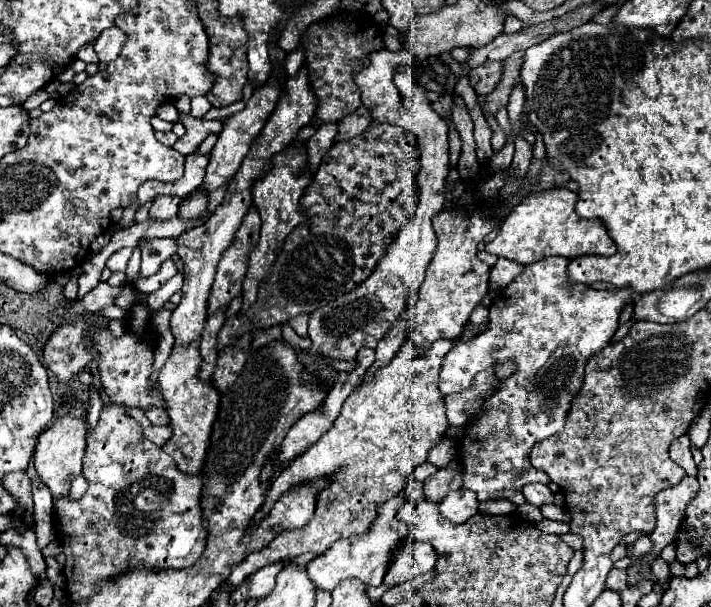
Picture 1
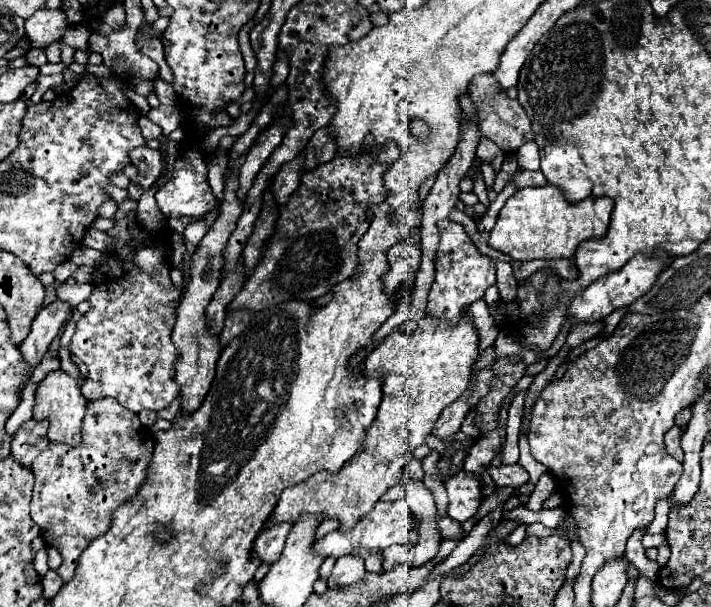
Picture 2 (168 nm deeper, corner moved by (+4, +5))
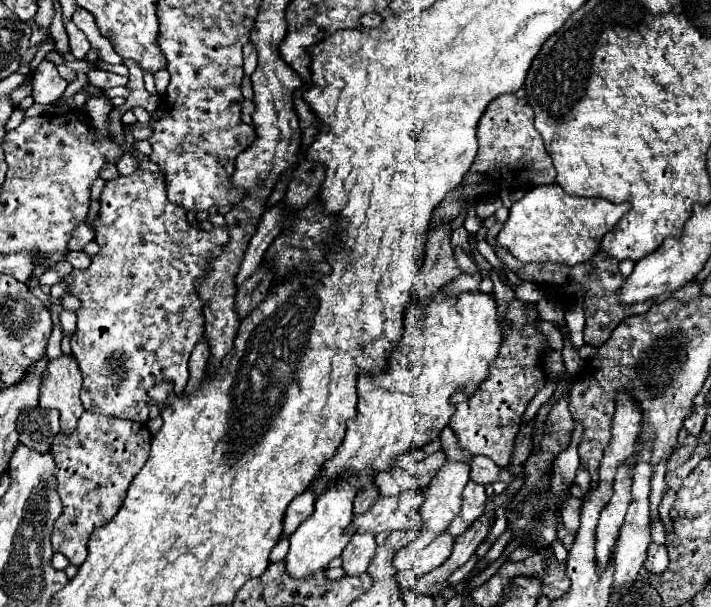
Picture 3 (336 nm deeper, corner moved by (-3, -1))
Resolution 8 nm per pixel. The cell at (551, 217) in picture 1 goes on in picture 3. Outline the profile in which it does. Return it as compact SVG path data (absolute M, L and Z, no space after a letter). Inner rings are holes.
M540 185L532 187L520 201L510 207L508 221L498 233L498 243L508 247L508 251L522 263L560 263L560 265L578 265L592 259L600 251L602 237L632 209L628 203L614 205L606 199L586 199L566 195L560 185Z

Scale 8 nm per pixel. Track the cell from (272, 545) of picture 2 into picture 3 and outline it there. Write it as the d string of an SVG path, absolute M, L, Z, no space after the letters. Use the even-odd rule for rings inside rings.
M310 487L288 505L288 511L284 517L284 535L292 535L298 529L298 525L312 515L314 501L316 501L316 493L312 493L312 487Z

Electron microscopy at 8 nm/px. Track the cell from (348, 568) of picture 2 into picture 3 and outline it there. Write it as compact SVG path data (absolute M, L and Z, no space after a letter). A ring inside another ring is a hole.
M354 533L346 549L342 551L342 569L348 575L362 575L366 573L366 567L370 559L374 557L376 541L372 533Z

